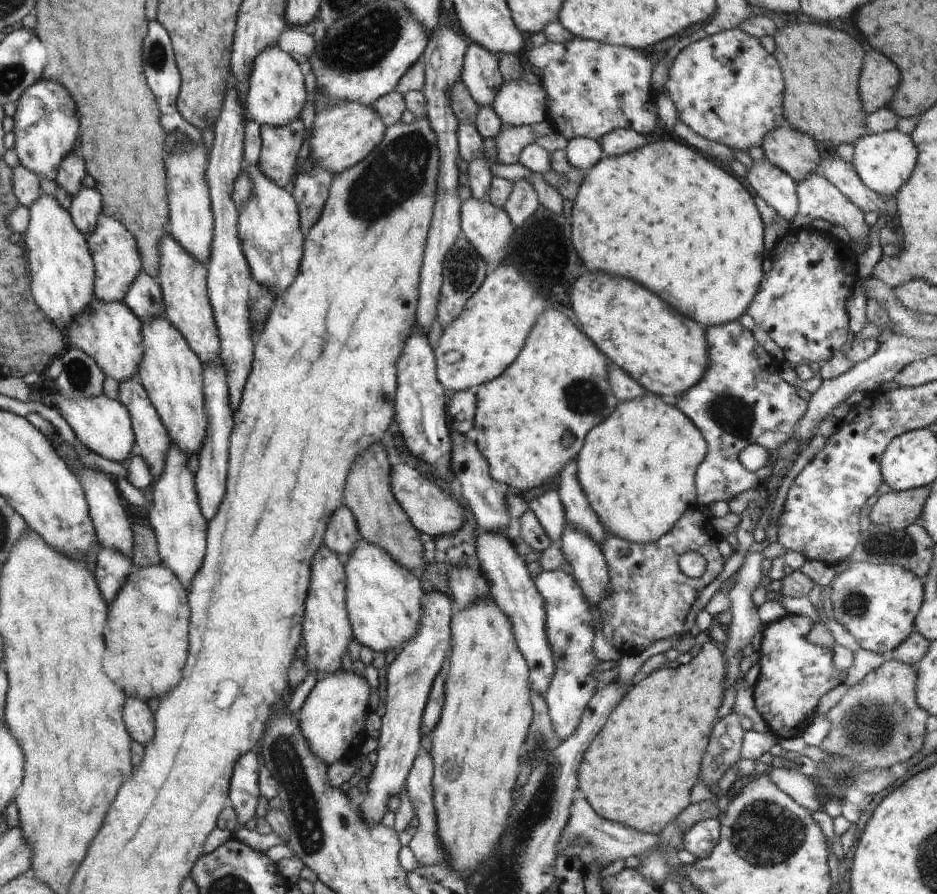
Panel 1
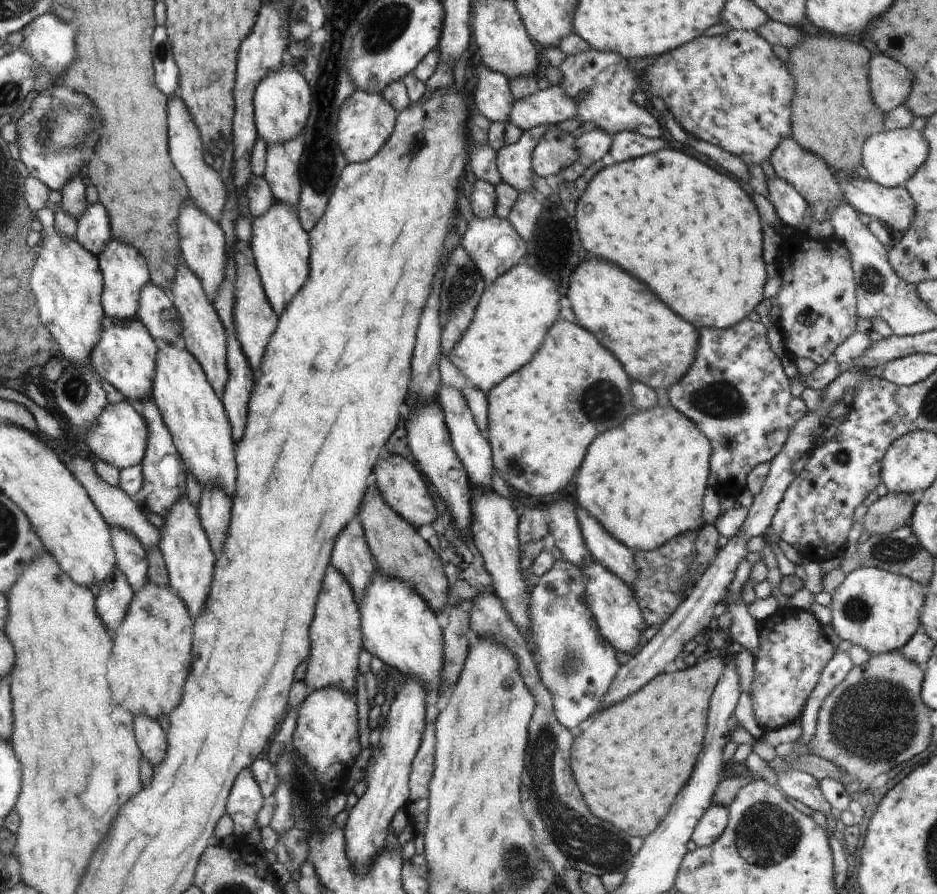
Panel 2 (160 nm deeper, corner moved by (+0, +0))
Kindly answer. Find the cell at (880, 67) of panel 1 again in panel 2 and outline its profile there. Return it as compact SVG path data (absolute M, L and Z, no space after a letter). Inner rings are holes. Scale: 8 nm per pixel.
M884 53L869 60L871 97L886 114L905 104L912 87L911 72L901 62Z

